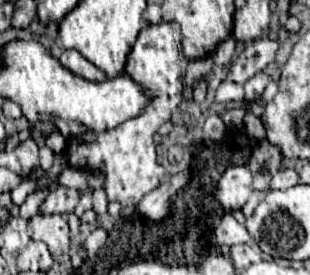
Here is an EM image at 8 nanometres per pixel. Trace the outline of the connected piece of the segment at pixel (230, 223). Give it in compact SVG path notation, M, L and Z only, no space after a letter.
M227 213L221 223L215 229L215 237L219 245L237 245L237 243L249 243L253 237L249 235L249 231L245 229L245 225L241 225L231 213Z

